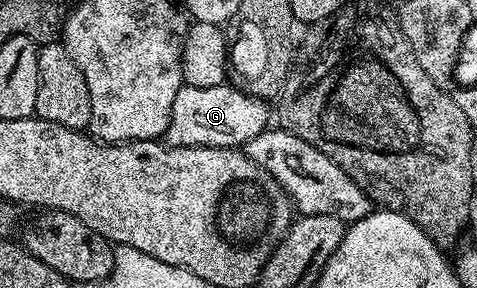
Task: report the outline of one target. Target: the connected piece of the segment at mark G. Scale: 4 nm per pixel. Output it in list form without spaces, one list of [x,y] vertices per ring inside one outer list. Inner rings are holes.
[[[221,85],[210,89],[181,86],[178,97],[170,113],[170,125],[166,132],[166,142],[170,147],[235,147],[248,143],[258,133],[269,126],[268,107],[263,98],[253,98],[235,85]]]

